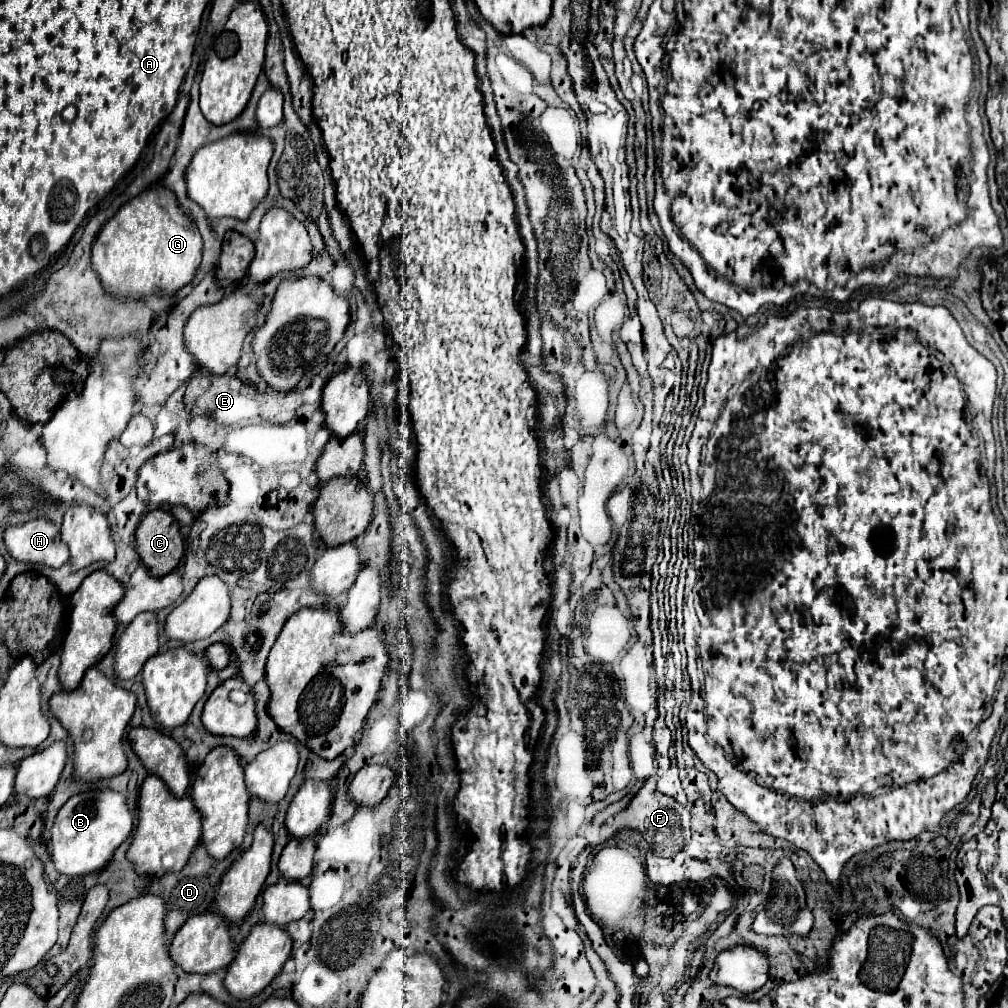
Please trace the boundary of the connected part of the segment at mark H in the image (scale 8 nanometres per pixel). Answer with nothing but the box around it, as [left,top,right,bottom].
[4,519,70,569]

